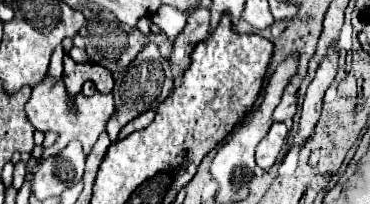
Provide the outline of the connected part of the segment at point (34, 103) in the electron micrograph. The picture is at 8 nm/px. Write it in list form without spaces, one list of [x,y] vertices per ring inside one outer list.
[[[46,77],[44,81],[40,81],[34,89],[32,89],[32,97],[26,103],[26,117],[28,121],[34,125],[34,129],[46,133],[46,131],[54,131],[58,135],[56,143],[48,149],[44,149],[44,159],[50,155],[58,155],[70,141],[80,141],[84,147],[84,153],[88,155],[98,139],[100,133],[106,131],[106,123],[108,119],[114,115],[114,95],[102,95],[102,93],[94,93],[92,97],[84,97],[82,93],[76,95],[74,103],[76,103],[76,113],[72,113],[68,109],[68,95],[66,95],[66,87],[62,81],[54,81],[50,77]]]

